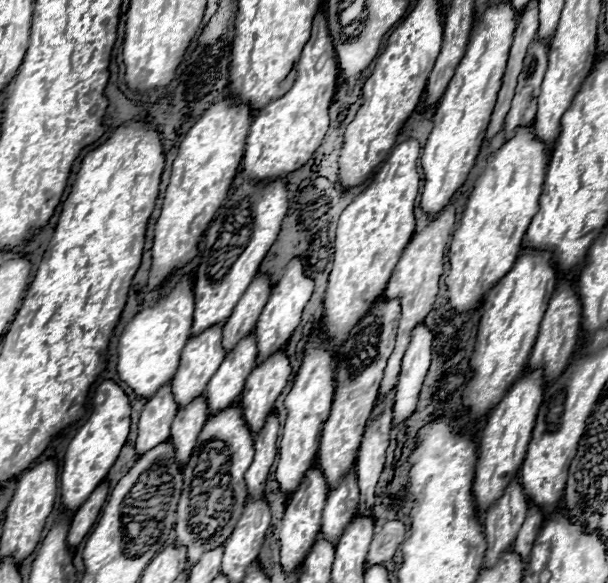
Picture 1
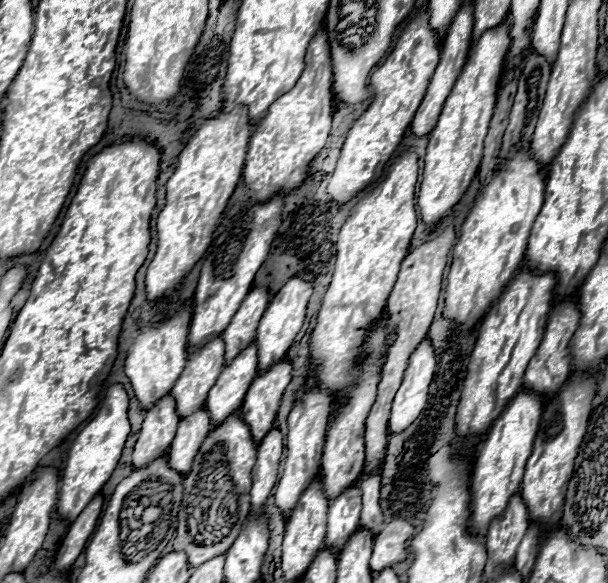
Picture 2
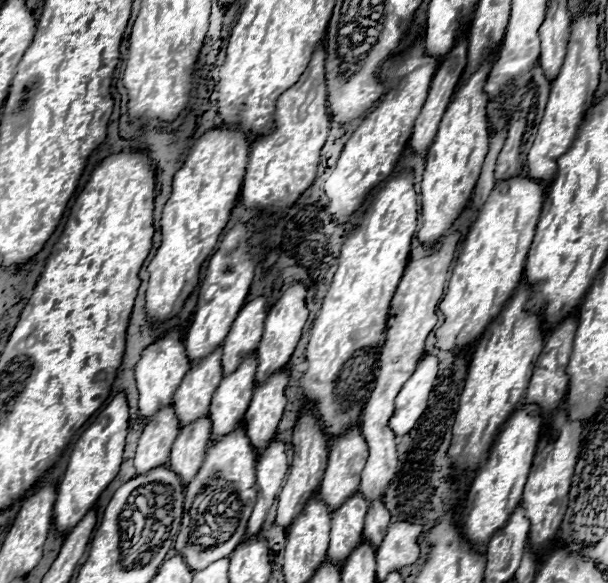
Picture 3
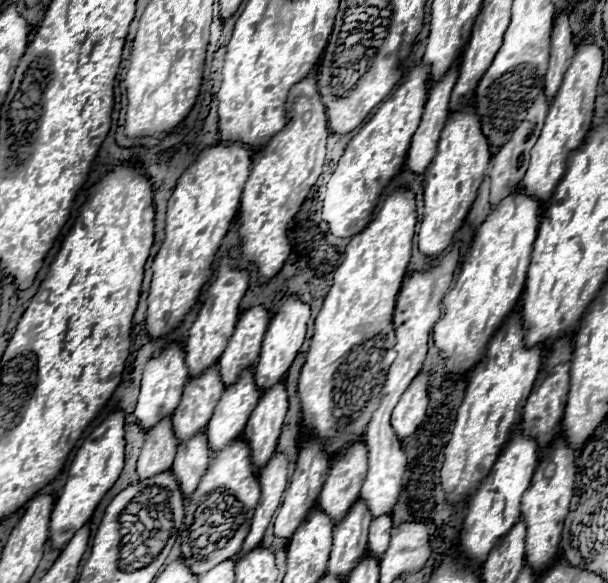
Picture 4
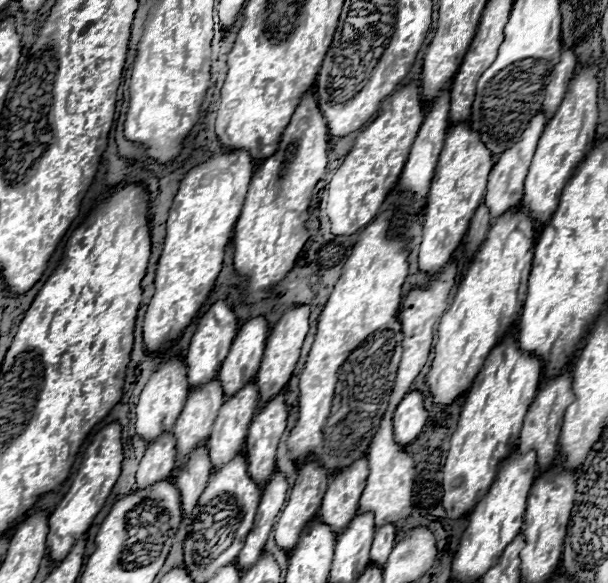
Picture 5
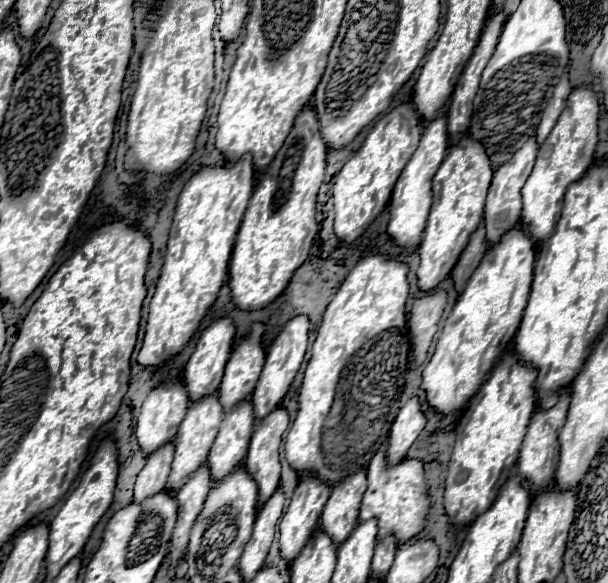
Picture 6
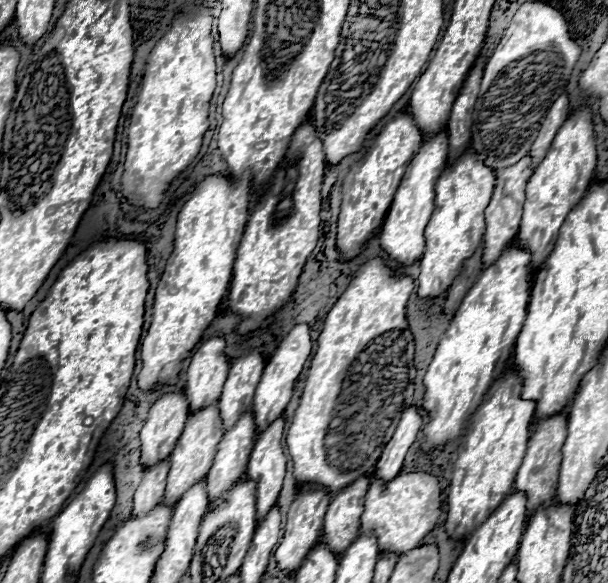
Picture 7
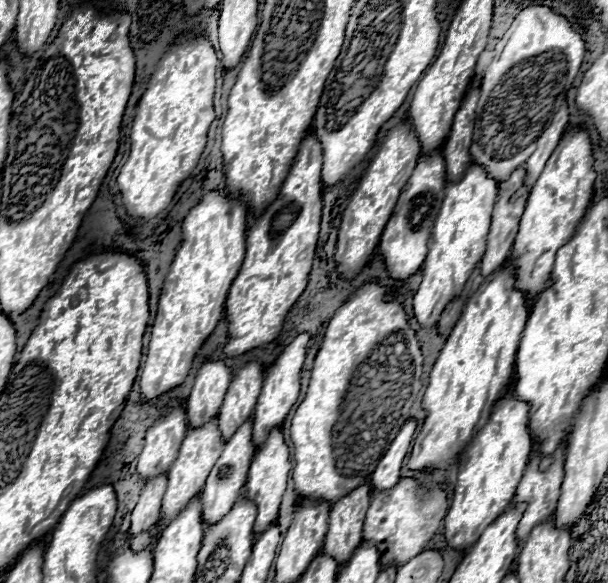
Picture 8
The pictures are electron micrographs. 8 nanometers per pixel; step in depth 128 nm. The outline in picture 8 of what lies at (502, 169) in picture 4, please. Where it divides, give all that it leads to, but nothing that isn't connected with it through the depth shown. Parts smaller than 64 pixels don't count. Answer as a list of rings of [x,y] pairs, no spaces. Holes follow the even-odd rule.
[[[518,166],[506,182],[500,182],[498,200],[492,210],[488,246],[486,246],[486,252],[480,262],[482,276],[490,276],[494,270],[498,270],[508,260],[510,248],[512,248],[516,232],[518,232],[518,222],[520,222],[522,210],[526,206],[526,196],[520,196],[518,200],[510,200],[510,198],[514,192],[518,192],[522,188],[524,174],[526,174],[524,166]]]

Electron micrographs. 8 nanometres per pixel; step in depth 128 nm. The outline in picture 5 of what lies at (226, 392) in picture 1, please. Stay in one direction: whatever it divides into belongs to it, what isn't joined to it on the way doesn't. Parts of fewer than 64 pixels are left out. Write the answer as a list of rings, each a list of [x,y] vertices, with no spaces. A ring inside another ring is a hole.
[[[248,382],[242,390],[238,390],[222,404],[208,438],[208,450],[214,468],[230,462],[242,450],[246,430],[254,418],[256,406],[258,388],[254,382]]]

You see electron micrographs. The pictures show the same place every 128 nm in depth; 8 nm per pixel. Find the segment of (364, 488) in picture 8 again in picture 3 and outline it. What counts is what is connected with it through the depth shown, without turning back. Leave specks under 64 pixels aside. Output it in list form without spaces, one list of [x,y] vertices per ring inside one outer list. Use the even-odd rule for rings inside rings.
[[[354,424],[346,434],[340,434],[330,442],[328,466],[318,488],[318,496],[336,510],[358,492],[360,472],[366,464],[368,448],[360,434],[360,424]]]

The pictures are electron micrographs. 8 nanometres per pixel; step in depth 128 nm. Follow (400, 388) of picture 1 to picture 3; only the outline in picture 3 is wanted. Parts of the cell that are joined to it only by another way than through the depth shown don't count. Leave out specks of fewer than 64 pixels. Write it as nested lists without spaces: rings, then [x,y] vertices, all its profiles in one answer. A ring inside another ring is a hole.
[[[422,356],[416,364],[414,374],[402,386],[396,396],[396,408],[390,418],[390,428],[396,436],[408,434],[418,418],[424,414],[428,406],[428,398],[438,374],[438,360],[436,356]]]

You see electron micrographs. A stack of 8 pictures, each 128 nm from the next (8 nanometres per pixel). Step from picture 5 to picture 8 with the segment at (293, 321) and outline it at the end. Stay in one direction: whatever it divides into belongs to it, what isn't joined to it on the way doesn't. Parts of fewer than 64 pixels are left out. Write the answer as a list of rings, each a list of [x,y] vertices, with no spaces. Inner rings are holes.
[[[302,332],[298,334],[286,348],[284,352],[276,358],[276,362],[268,368],[268,376],[264,378],[264,384],[262,384],[262,392],[258,396],[258,402],[256,402],[256,408],[254,408],[254,434],[256,434],[256,446],[260,446],[268,432],[276,426],[280,426],[286,418],[286,414],[290,412],[290,408],[294,406],[294,402],[298,400],[298,394],[300,394],[300,370],[302,370],[302,364],[304,364],[304,358],[306,358],[306,348],[308,348],[308,342],[310,342],[310,334],[308,332]]]

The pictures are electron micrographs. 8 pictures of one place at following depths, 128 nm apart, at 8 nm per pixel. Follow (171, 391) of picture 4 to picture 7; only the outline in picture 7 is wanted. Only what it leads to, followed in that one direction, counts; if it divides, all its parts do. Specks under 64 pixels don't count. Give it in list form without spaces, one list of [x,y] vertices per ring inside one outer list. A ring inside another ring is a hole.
[[[178,392],[164,394],[150,406],[148,418],[140,430],[144,466],[154,466],[170,456],[190,414],[188,406],[186,396]]]

